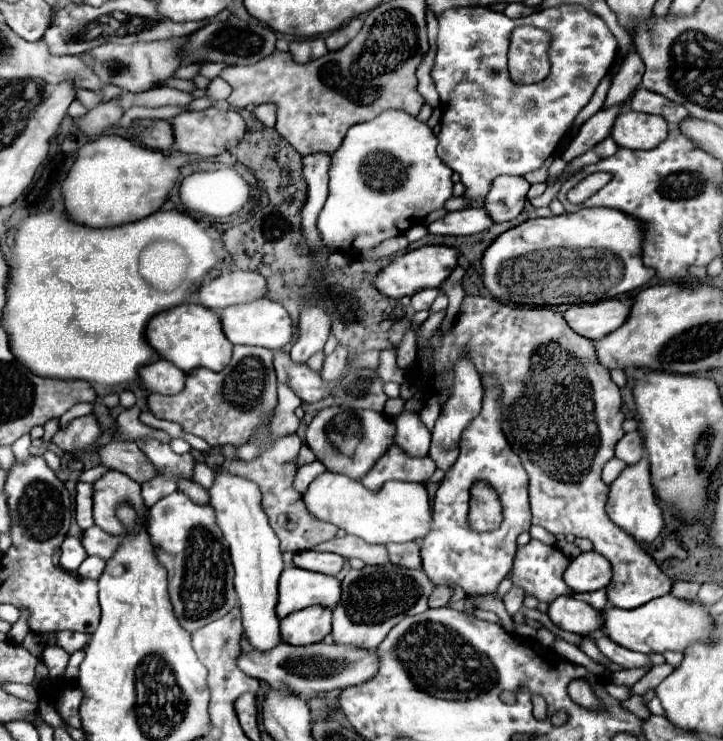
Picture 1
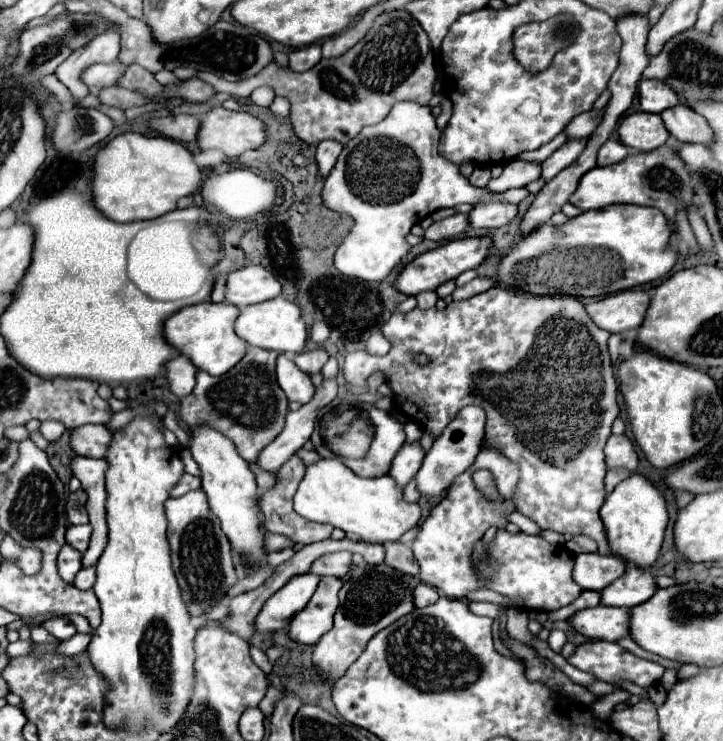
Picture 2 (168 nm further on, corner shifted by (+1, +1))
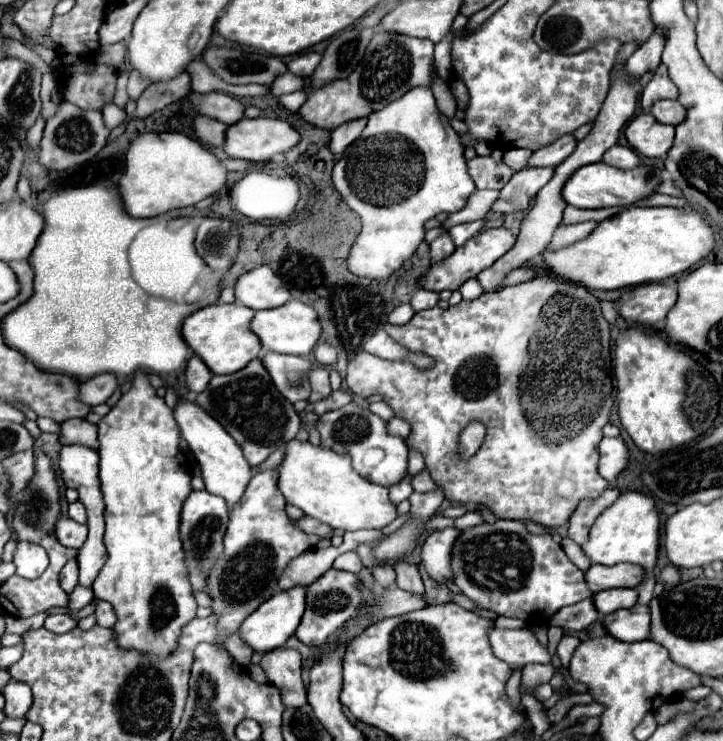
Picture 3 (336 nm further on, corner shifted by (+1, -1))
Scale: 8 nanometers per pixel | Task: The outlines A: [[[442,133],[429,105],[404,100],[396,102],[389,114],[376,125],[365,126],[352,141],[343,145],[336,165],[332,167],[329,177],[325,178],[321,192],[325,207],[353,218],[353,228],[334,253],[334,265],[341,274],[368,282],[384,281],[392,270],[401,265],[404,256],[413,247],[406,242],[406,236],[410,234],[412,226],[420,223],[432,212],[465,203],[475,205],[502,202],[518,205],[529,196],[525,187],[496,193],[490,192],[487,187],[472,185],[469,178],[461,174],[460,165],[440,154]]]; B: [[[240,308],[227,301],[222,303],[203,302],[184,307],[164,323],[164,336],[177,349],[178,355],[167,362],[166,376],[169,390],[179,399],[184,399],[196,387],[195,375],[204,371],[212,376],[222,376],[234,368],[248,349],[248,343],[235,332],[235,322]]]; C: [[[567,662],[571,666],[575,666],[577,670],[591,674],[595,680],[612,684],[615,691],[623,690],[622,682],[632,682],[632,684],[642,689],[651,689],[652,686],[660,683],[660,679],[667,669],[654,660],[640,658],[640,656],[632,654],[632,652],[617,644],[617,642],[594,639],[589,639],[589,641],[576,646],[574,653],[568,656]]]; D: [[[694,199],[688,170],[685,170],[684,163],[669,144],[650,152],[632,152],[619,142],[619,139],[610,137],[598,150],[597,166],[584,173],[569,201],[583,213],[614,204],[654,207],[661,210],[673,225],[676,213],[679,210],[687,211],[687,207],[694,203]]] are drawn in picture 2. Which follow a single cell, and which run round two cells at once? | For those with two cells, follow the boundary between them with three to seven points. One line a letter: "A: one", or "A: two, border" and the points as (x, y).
A: one
B: two, border (178, 354), (185, 355), (199, 370)
C: one
D: two, border (632, 152), (615, 163), (597, 166)

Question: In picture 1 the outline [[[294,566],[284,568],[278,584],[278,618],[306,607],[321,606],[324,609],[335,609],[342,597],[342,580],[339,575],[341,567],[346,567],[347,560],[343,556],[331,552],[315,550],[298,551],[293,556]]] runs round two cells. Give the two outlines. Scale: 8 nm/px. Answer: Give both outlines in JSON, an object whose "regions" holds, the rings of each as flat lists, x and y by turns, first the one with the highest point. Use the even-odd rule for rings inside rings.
{"regions":[[[315,550,298,551,293,556,294,566,308,571,324,573,325,575,339,576,341,567,346,567,347,560,343,556,331,552]],[[290,566,281,572,278,595,276,610,280,619,306,607,321,606,324,609,332,610,335,609,342,597,342,580,339,576,325,575,297,566]]]}

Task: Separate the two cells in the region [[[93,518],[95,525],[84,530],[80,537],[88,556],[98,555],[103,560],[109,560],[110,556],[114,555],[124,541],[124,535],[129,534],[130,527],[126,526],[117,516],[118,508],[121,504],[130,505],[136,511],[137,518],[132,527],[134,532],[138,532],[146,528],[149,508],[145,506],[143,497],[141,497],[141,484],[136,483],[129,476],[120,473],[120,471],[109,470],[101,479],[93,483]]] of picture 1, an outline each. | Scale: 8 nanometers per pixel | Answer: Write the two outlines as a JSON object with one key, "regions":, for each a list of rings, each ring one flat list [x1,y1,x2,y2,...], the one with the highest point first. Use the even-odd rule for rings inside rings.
{"regions":[[[109,470,101,479,93,483,93,518,95,525,106,533,124,536,129,534,126,526,117,516,121,504,130,505,136,511,137,518,132,527,134,532,146,528,149,508,141,497,141,484,120,471]],[[97,525,84,530,80,538,87,550,88,556,98,555,103,560,109,560,110,556,116,553,117,548,124,541,124,536,106,533]]]}

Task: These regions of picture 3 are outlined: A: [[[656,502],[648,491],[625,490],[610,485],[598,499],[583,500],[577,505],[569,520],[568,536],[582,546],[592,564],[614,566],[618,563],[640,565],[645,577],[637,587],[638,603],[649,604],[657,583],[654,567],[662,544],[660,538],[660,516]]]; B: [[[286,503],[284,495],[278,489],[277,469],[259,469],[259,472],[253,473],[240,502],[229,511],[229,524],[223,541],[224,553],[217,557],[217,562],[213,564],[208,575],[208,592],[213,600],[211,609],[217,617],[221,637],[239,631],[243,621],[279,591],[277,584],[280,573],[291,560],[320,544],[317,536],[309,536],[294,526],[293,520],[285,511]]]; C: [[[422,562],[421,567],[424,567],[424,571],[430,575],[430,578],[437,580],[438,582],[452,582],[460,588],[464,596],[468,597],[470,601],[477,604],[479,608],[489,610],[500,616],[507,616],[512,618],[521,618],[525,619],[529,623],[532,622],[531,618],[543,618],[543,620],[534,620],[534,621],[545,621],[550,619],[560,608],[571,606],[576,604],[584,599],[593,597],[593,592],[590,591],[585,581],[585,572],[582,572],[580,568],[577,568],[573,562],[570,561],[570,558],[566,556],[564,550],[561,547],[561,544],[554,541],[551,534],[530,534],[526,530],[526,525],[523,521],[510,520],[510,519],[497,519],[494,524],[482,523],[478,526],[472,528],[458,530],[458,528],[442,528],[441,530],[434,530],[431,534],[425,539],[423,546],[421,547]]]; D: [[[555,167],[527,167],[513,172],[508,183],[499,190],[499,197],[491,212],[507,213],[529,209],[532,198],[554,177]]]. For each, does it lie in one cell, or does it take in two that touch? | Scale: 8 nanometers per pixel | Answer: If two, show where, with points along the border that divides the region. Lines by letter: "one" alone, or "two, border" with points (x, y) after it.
A: two, border (621, 491), (616, 499), (595, 518), (589, 528), (588, 538), (582, 546)
B: one
C: two, border (462, 530), (451, 548), (450, 564), (453, 580)
D: one

